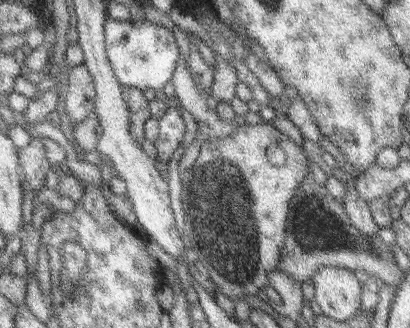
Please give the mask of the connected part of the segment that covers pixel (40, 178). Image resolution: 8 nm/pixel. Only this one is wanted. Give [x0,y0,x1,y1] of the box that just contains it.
[17,137,50,193]

